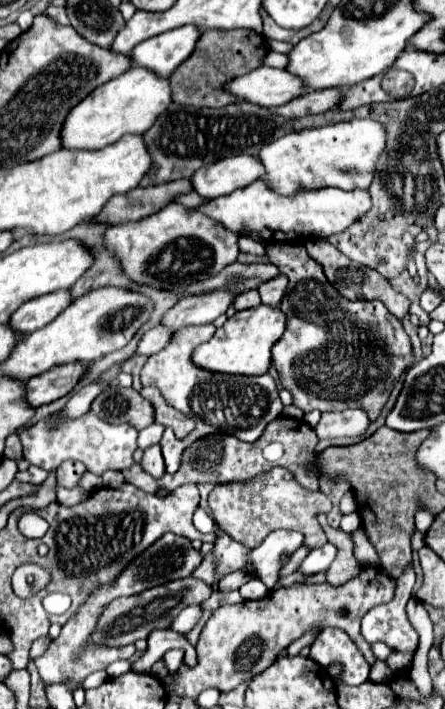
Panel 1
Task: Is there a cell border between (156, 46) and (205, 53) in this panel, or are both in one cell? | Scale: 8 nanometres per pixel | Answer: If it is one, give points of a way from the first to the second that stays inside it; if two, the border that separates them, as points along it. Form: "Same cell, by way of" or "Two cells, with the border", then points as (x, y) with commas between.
Two cells, with the border (169, 78), (195, 51), (202, 33)

